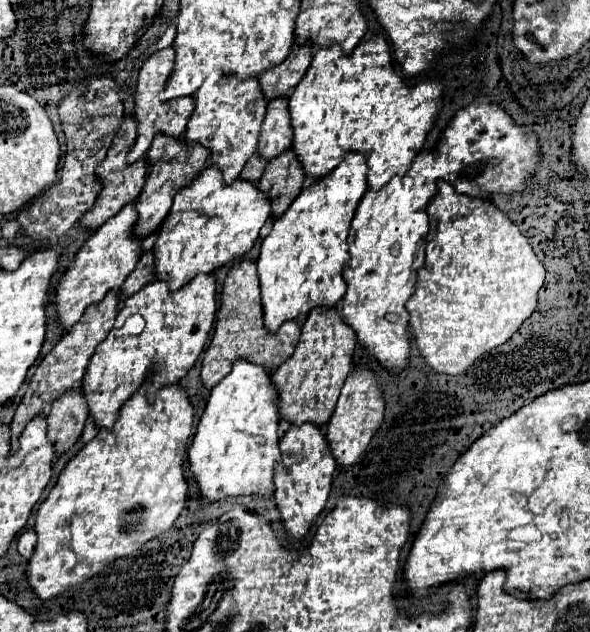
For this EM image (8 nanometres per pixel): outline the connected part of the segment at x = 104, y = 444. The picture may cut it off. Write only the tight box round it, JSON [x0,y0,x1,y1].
[26,385,194,601]

